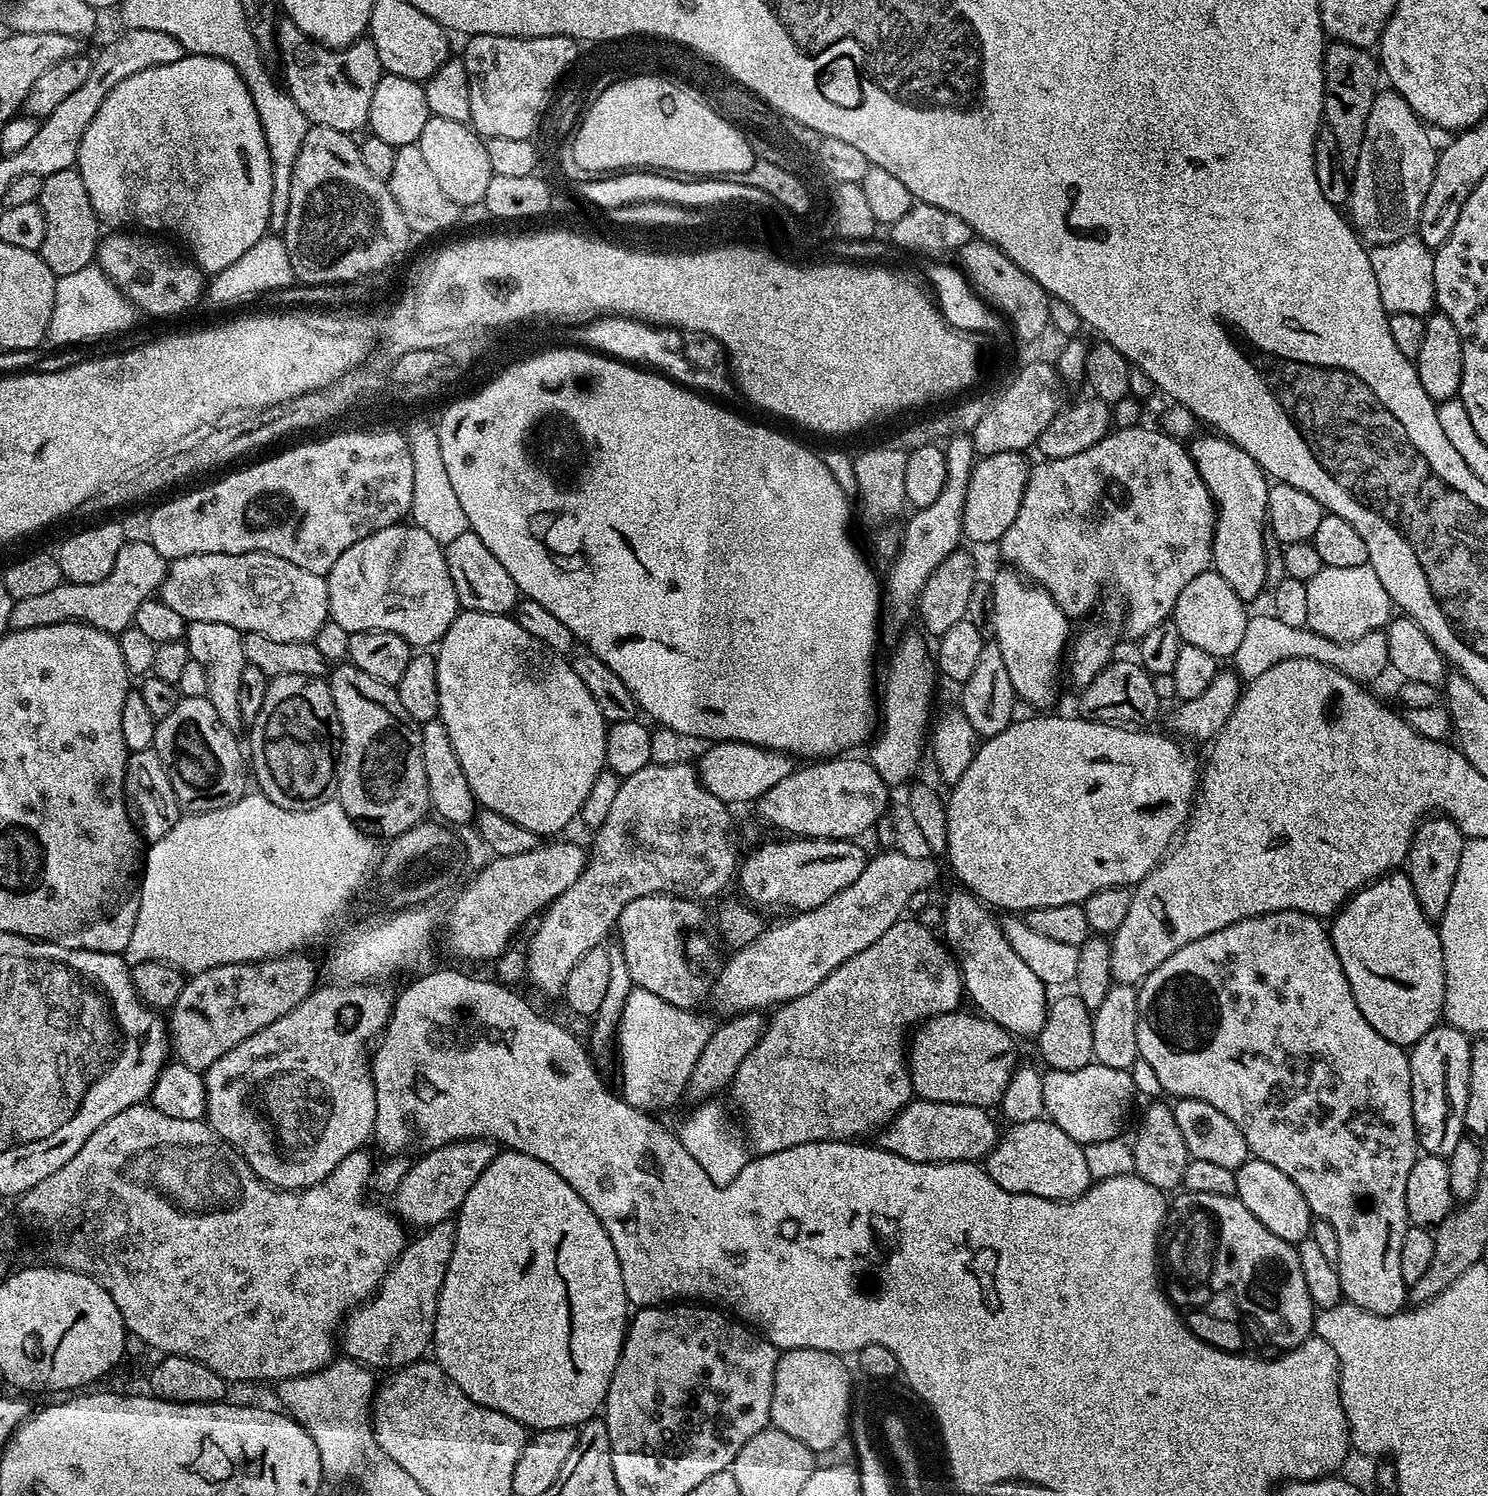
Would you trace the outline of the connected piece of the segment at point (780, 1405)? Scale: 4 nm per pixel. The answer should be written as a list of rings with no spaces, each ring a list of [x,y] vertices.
[[[790,1348],[780,1352],[780,1361],[774,1370],[774,1390],[770,1398],[771,1427],[798,1438],[814,1454],[830,1449],[849,1431],[849,1411],[853,1405],[854,1380],[848,1377],[848,1368],[841,1357],[834,1352],[814,1350],[813,1348]]]

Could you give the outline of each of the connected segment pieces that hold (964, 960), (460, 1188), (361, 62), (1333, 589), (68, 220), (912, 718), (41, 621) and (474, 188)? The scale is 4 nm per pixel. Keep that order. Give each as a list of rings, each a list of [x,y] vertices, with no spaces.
[[[959,891],[942,900],[942,939],[960,965],[967,999],[977,1004],[979,1015],[1002,1026],[1013,1037],[1039,1037],[1048,1013],[1049,989],[1030,971],[1030,966],[1014,954],[1014,948],[1004,937],[1001,921],[991,916],[993,913],[973,892]]]
[[[456,1140],[453,1144],[443,1144],[441,1148],[417,1155],[395,1192],[395,1215],[405,1225],[413,1224],[416,1230],[427,1230],[433,1224],[453,1217],[459,1213],[466,1194],[470,1194],[470,1186],[478,1182],[478,1174],[490,1166],[497,1151],[497,1145],[490,1140]]]
[[[287,18],[275,25],[275,51],[280,51],[283,87],[312,124],[330,126],[339,132],[356,134],[368,123],[370,98],[382,75],[378,50],[371,39],[361,38],[345,48],[327,48],[310,39]]]
[[[1369,564],[1350,567],[1323,567],[1306,583],[1307,622],[1312,632],[1332,641],[1354,641],[1383,629],[1391,619],[1392,603],[1378,574]]]
[[[75,167],[44,177],[38,203],[46,218],[46,238],[42,238],[39,254],[58,278],[74,274],[95,261],[96,249],[102,239],[102,225],[96,216],[97,208],[90,206],[91,197],[86,194],[86,186]]]
[[[923,635],[920,636],[902,637],[892,652],[884,696],[882,692],[882,723],[871,741],[872,749],[866,752],[866,759],[874,766],[874,770],[878,770],[882,782],[890,786],[907,785],[913,779],[911,776],[924,756],[924,746],[926,750],[926,741],[930,736],[928,715],[932,712],[932,694],[936,690],[938,674],[934,669],[930,644],[927,644],[929,641]]]
[[[147,538],[125,539],[118,558],[114,560],[114,570],[102,578],[102,582],[89,584],[69,584],[61,582],[47,594],[22,598],[13,603],[8,615],[8,627],[12,630],[30,630],[34,626],[50,626],[54,622],[79,620],[103,632],[119,634],[133,627],[138,606],[153,599],[159,593],[160,584],[168,573],[169,561],[165,560]]]
[[[429,115],[426,126],[422,126],[418,143],[422,158],[426,158],[426,166],[430,166],[434,179],[438,181],[438,187],[446,194],[446,198],[461,206],[479,205],[483,201],[486,186],[490,186],[493,174],[487,143],[475,128],[465,122]]]

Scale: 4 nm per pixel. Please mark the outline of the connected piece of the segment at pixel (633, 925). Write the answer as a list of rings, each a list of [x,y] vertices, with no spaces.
[[[666,892],[646,898],[634,898],[626,902],[616,922],[615,931],[620,932],[618,943],[625,954],[630,978],[635,987],[650,990],[651,993],[658,994],[659,998],[665,999],[672,1006],[689,1010],[698,1009],[697,1007],[704,999],[709,999],[713,991],[713,981],[718,973],[717,941],[710,927],[710,916],[704,913],[704,908],[703,903],[687,900],[685,896],[670,896]]]

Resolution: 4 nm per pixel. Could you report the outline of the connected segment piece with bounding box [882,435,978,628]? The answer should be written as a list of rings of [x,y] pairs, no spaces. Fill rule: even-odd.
[[[967,435],[953,436],[943,445],[946,458],[946,486],[942,486],[942,494],[930,502],[930,506],[917,508],[911,514],[908,525],[904,528],[904,536],[899,537],[898,551],[891,561],[892,569],[888,572],[888,581],[882,584],[882,608],[886,620],[894,627],[900,628],[908,619],[913,619],[922,590],[926,586],[926,578],[951,552],[957,551],[962,544],[962,506],[966,500],[966,486],[970,482],[970,474],[978,459],[976,447]]]

